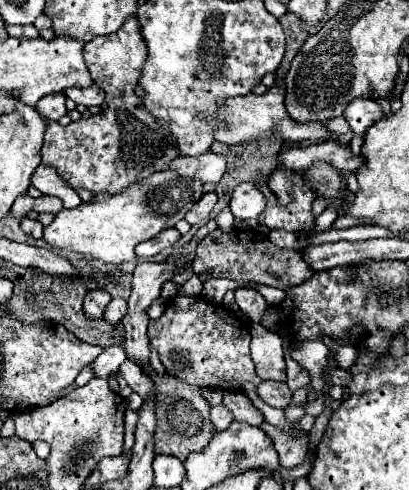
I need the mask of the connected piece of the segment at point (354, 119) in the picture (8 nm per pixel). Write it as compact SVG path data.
M354 99L346 111L344 111L346 121L350 123L350 129L354 131L354 138L350 142L351 150L354 156L359 155L364 138L362 135L366 133L368 127L372 127L376 121L380 121L384 117L384 111L380 107L378 101L374 99Z

